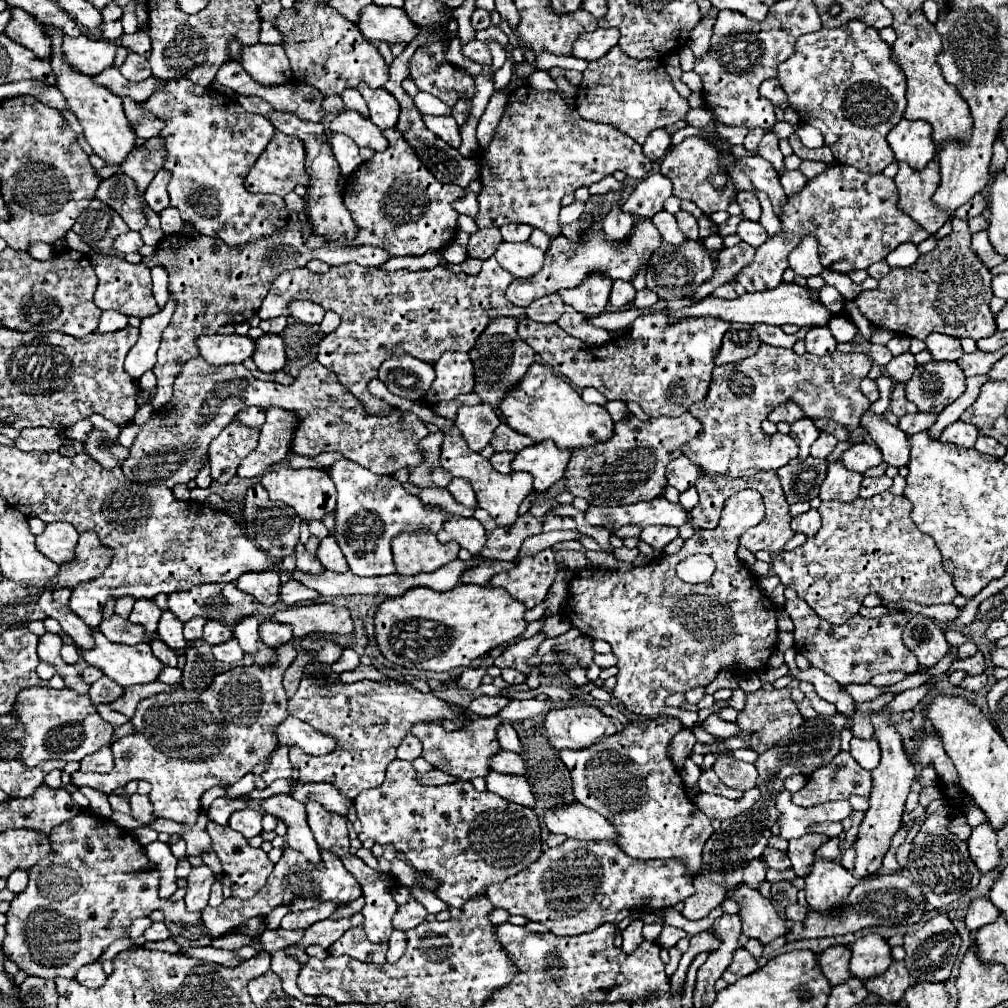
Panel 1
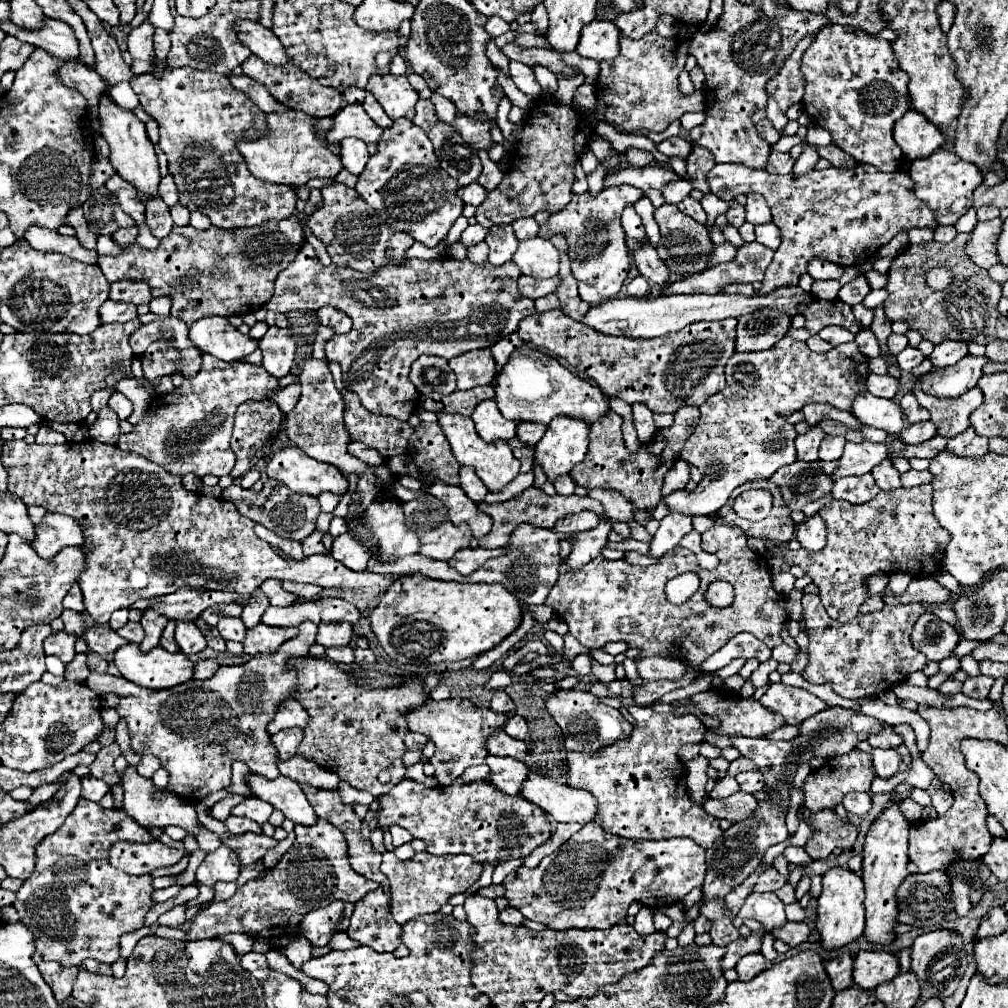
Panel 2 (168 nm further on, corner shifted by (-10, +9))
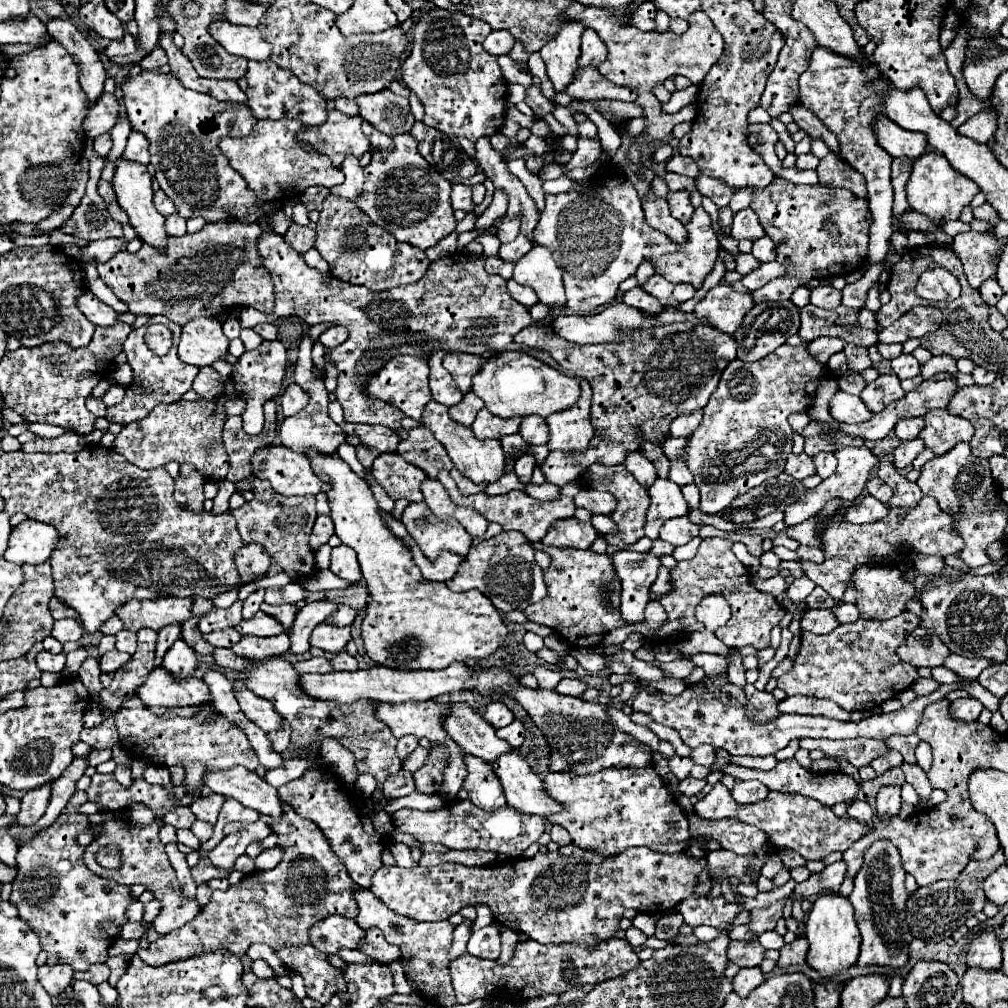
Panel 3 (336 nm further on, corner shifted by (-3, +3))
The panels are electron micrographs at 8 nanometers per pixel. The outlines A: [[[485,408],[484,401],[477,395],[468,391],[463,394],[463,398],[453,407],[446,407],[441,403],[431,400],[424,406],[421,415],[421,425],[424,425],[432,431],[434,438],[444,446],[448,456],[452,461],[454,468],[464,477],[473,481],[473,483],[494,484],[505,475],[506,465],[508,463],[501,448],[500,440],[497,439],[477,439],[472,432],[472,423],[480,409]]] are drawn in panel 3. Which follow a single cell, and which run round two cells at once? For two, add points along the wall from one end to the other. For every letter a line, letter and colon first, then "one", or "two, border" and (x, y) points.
A: two, border (449, 408), (447, 412), (451, 418), (460, 424), (470, 427)

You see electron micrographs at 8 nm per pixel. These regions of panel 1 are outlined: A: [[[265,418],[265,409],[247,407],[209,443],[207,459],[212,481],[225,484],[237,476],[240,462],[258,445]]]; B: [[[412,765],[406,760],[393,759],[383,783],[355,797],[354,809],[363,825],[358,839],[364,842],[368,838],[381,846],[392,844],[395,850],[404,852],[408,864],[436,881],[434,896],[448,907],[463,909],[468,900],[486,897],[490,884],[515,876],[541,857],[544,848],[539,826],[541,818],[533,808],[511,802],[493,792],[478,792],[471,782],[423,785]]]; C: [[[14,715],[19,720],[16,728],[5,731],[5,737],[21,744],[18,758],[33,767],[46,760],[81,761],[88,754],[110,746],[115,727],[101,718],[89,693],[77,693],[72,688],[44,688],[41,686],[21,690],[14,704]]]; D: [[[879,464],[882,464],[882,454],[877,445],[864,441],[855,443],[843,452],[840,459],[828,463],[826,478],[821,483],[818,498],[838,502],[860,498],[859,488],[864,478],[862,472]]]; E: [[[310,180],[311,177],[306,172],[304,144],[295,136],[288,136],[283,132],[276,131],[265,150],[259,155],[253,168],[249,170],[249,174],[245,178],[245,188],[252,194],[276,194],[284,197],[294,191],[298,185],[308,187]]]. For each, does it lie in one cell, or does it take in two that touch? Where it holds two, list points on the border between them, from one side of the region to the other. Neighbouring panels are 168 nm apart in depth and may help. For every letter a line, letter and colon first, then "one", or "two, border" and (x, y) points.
A: two, border (233, 421), (237, 421), (246, 427), (259, 429)
B: one
C: one
D: two, border (839, 459), (849, 469), (861, 473)
E: one

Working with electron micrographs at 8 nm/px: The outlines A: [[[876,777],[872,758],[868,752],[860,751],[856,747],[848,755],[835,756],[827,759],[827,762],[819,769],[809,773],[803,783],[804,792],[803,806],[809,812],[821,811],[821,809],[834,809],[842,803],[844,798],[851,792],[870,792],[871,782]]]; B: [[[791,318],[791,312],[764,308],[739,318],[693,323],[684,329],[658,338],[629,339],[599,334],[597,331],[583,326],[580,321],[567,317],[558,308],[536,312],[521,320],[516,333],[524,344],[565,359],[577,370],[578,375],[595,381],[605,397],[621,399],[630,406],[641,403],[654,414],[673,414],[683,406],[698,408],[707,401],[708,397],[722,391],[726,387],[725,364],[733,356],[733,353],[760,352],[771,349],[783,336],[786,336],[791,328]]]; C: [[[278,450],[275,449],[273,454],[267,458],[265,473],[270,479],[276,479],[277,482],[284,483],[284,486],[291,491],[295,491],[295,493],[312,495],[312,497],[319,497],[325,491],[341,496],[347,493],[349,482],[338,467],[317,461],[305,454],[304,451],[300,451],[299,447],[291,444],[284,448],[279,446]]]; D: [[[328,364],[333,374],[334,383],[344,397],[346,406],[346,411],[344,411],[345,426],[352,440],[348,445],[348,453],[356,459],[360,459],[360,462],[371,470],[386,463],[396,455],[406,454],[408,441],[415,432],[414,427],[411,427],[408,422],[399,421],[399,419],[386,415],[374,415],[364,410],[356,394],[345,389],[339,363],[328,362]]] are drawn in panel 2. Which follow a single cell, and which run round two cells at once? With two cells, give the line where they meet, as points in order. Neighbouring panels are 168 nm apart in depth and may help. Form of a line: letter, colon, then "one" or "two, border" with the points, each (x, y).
A: one
B: two, border (738, 318), (735, 327), (736, 351)
C: one
D: two, border (352, 441), (359, 440), (373, 447), (385, 462)

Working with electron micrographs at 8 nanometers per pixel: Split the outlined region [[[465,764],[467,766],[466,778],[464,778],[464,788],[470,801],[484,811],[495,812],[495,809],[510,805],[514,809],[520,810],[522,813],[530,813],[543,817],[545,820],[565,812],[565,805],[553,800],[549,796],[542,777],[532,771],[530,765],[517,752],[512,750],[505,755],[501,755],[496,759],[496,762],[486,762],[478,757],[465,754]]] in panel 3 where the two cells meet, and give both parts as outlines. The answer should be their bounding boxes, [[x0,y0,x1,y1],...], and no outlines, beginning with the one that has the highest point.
[[492,750,565,820],[463,754,507,812]]

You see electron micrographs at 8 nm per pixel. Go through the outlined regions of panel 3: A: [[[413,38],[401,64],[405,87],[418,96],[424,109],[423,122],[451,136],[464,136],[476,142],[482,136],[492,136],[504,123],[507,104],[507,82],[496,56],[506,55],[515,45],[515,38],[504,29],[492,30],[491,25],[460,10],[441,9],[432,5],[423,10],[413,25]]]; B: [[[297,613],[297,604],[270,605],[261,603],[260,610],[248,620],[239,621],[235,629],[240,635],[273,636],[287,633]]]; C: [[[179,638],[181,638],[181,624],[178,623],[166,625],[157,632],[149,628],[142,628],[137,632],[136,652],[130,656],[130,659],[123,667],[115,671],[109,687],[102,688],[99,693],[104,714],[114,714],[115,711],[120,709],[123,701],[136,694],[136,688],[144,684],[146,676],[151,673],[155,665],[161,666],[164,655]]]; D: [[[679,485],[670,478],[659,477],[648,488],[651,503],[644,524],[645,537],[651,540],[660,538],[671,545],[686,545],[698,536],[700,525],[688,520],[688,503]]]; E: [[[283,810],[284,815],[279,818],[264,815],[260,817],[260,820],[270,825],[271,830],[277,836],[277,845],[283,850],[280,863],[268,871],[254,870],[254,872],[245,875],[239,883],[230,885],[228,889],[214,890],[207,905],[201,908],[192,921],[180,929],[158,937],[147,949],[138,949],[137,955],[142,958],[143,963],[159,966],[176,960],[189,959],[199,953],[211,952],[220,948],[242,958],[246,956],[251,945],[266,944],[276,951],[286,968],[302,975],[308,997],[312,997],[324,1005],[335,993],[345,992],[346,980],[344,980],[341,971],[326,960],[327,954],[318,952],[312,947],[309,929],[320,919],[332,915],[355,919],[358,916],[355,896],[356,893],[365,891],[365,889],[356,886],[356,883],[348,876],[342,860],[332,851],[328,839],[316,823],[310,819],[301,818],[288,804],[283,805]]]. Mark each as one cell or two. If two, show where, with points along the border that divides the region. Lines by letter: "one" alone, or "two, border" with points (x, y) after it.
A: two, border (493, 30), (483, 39), (482, 45), (495, 56)
B: two, border (260, 610), (273, 616), (287, 629)
C: two, border (157, 632), (154, 648), (154, 662), (156, 664)
D: two, border (686, 516), (681, 515), (669, 518), (660, 527), (659, 537)
E: one

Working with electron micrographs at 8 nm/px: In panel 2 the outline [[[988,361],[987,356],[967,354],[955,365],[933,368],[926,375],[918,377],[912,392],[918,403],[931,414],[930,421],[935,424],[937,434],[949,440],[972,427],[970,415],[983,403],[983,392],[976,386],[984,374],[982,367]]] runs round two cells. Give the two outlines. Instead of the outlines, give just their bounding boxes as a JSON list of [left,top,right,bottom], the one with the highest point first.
[[918,354,988,399],[912,380,983,440]]

